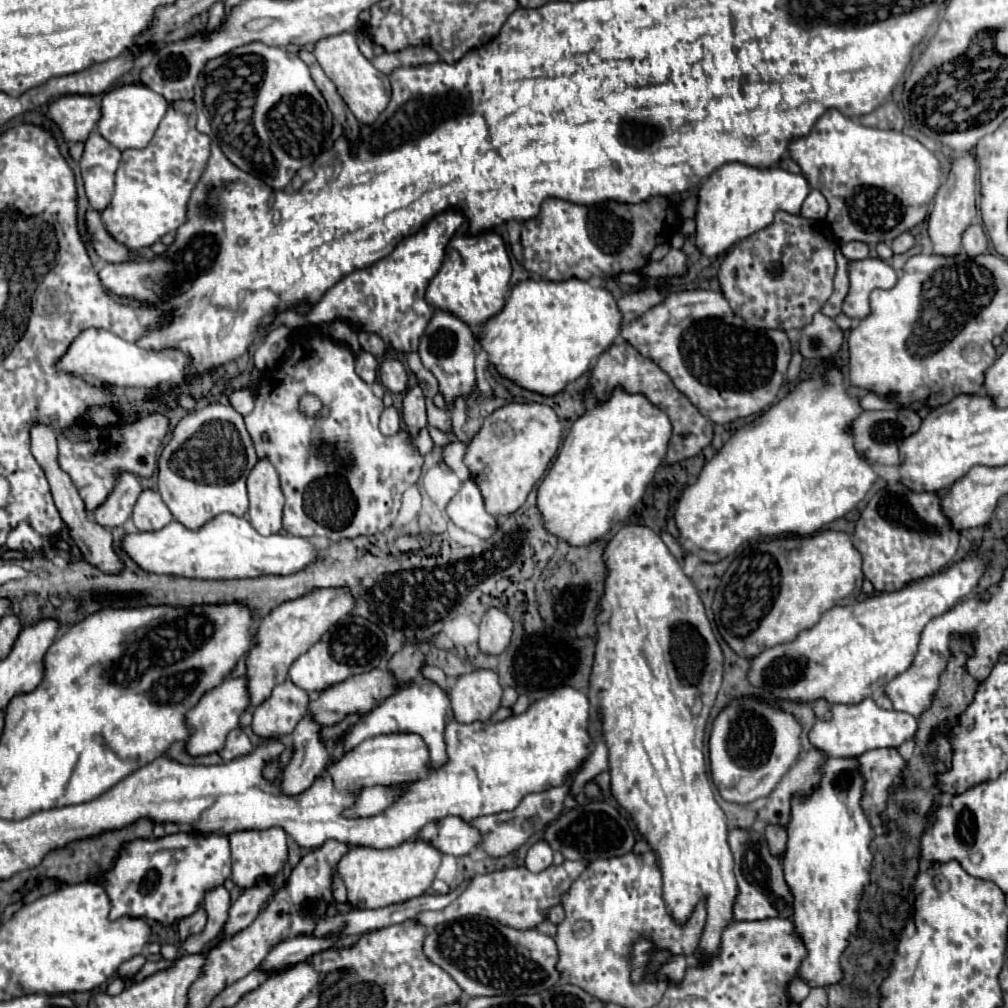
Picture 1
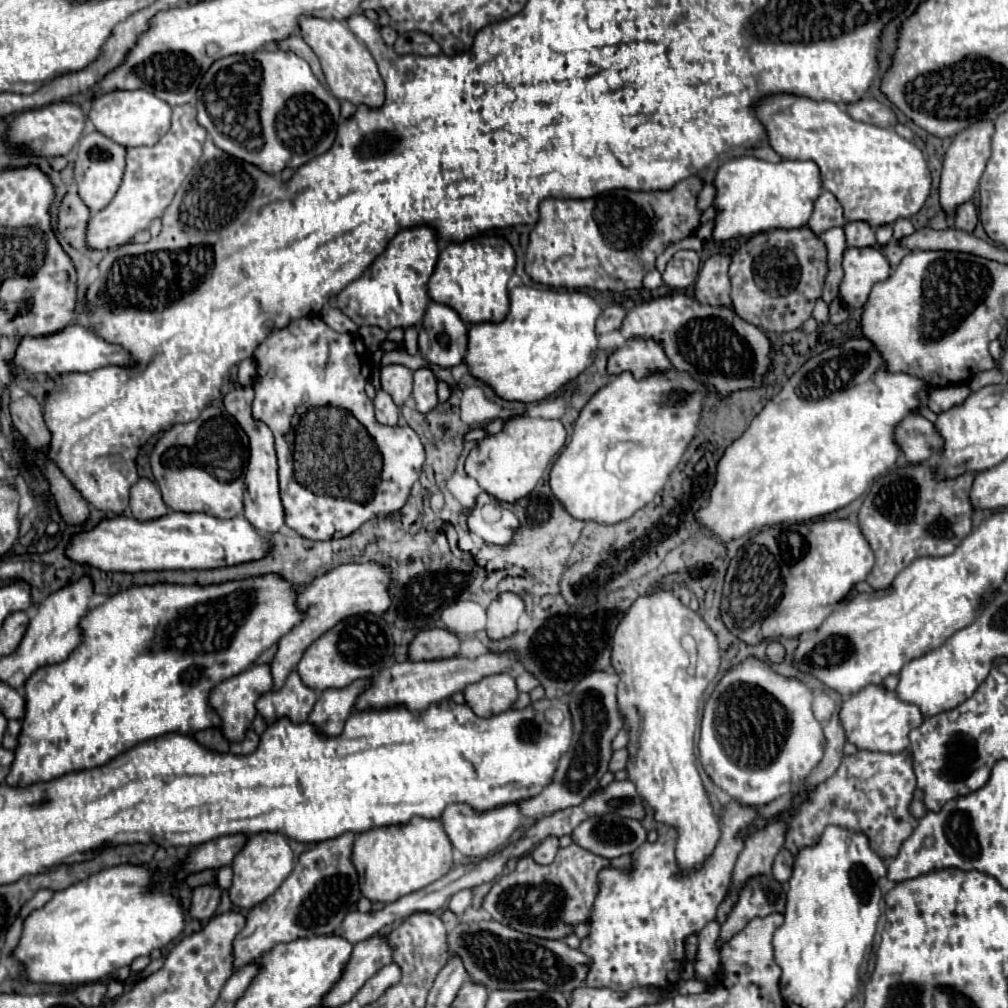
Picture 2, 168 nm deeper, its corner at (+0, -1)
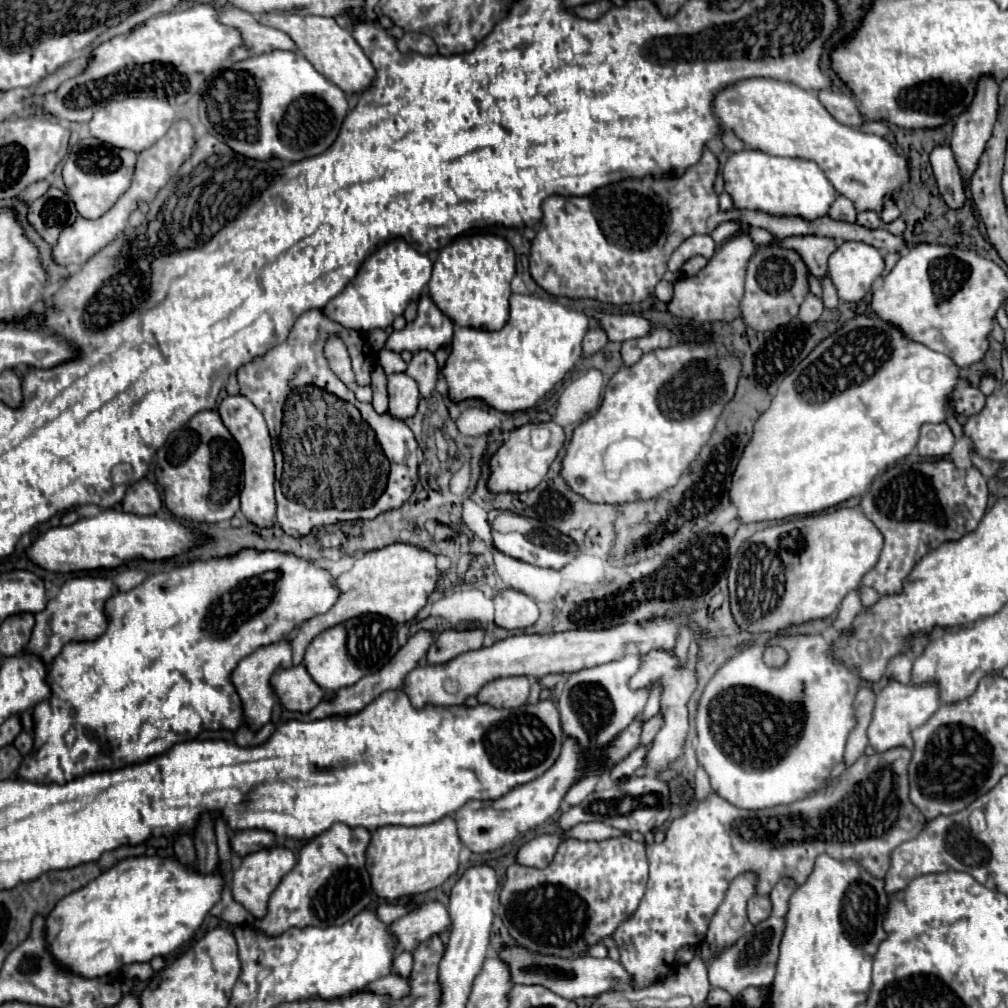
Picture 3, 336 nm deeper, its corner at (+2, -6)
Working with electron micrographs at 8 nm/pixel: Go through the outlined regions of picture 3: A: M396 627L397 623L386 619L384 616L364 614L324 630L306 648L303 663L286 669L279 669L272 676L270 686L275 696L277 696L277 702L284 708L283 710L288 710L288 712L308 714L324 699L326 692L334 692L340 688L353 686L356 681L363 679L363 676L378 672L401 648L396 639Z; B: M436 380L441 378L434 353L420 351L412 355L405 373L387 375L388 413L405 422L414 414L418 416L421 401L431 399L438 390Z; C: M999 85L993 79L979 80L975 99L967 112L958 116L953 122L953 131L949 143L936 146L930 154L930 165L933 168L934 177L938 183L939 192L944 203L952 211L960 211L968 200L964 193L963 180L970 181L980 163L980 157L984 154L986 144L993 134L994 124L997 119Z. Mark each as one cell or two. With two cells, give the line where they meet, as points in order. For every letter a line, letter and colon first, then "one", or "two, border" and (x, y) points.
A: two, border (303, 663), (307, 673), (325, 692)
B: two, border (405, 373), (417, 384), (418, 395), (422, 399)
C: two, border (949, 143), (958, 173), (963, 179)

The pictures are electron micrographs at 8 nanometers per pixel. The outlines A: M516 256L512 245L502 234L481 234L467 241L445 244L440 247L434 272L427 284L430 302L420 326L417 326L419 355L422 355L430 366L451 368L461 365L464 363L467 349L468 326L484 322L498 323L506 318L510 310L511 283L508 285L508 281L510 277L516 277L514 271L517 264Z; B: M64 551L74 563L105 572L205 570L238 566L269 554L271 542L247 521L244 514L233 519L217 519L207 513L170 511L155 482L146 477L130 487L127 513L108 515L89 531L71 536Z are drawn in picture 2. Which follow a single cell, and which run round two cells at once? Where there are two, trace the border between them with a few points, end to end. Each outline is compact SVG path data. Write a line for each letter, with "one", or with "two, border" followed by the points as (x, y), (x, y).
A: two, border (430, 301), (433, 300), (450, 306), (468, 325)
B: two, border (127, 511), (131, 516), (139, 520), (155, 518), (170, 511)

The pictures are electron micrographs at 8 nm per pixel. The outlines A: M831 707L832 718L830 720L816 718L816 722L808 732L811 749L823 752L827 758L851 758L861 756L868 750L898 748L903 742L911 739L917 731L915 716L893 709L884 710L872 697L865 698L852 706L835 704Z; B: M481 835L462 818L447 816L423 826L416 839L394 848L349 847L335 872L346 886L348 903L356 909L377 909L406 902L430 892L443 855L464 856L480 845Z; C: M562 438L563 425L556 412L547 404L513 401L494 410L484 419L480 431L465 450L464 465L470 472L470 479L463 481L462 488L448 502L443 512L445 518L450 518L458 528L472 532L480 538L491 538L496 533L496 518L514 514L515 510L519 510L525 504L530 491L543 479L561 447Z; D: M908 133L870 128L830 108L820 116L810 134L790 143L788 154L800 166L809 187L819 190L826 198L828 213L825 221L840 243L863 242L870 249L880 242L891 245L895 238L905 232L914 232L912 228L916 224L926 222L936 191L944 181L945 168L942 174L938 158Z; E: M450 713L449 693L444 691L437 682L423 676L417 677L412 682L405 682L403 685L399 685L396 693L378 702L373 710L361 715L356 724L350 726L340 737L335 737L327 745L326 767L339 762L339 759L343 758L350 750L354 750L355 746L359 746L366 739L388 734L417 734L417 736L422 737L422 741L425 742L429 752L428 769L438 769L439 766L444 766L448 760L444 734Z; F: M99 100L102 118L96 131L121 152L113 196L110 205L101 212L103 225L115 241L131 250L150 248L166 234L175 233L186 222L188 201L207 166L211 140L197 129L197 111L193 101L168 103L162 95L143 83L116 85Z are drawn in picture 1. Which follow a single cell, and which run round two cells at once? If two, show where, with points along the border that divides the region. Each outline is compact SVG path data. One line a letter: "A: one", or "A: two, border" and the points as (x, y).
A: one
B: two, border (414, 839), (429, 843), (442, 855)
C: two, border (471, 478), (480, 492), (484, 508), (495, 518)
D: one
E: one
F: two, border (169, 103), (148, 143), (144, 147), (125, 149), (121, 153)

